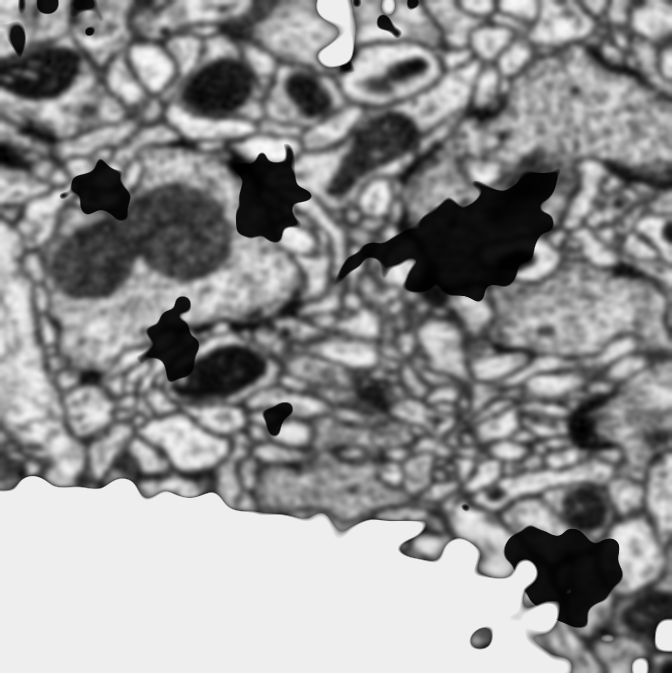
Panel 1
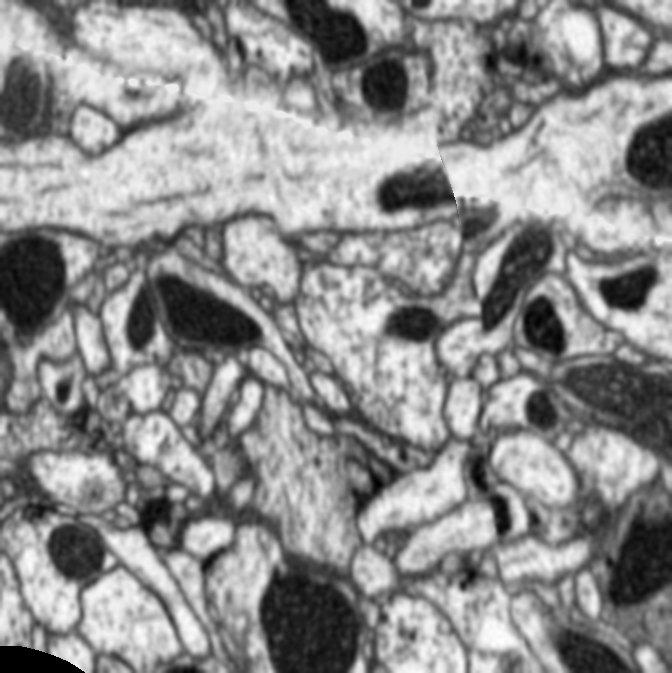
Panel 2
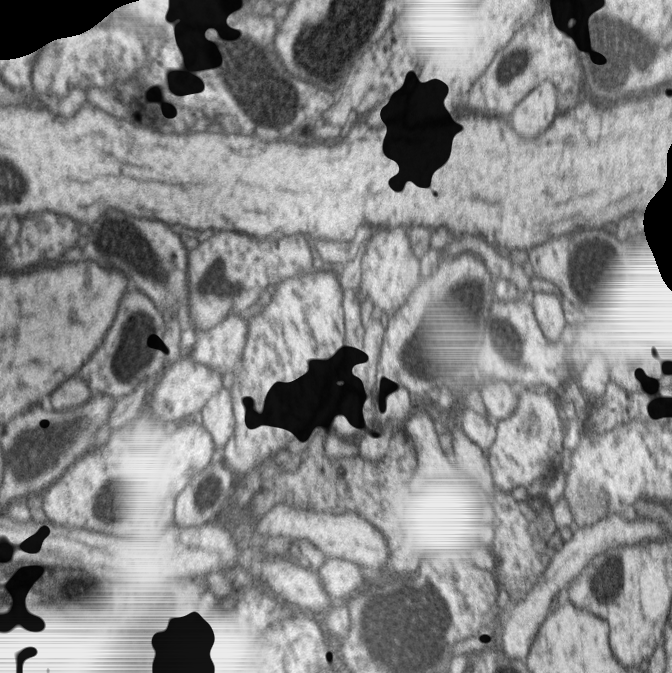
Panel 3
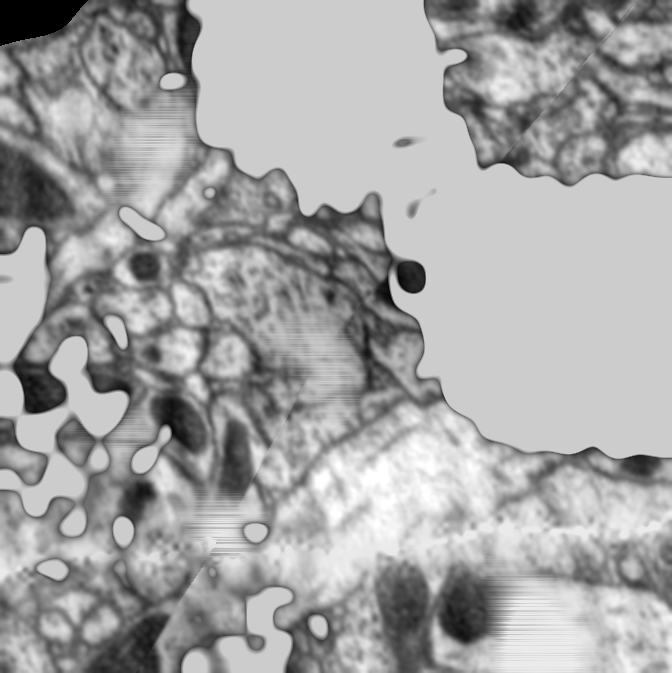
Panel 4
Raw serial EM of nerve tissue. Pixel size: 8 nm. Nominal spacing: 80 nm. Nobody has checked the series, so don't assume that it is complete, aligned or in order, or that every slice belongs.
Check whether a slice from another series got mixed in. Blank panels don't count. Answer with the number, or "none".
1

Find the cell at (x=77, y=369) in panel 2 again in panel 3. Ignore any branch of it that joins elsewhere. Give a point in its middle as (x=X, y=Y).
(x=597, y=373)

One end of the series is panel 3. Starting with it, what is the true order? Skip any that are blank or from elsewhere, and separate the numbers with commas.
3, 4, 2

